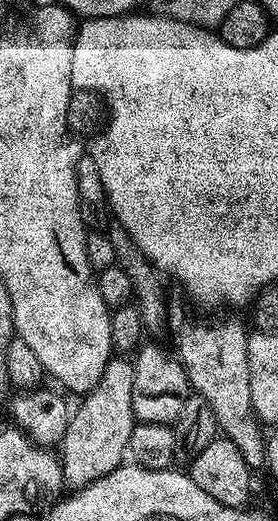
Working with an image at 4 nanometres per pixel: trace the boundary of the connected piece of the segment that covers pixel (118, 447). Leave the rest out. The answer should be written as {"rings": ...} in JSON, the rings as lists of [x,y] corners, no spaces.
{"rings":[[[111,356],[96,388],[81,401],[82,407],[71,413],[68,432],[60,443],[62,476],[67,487],[87,486],[89,482],[100,480],[117,466],[123,465],[130,448],[132,428],[136,424],[132,404],[133,370],[134,363],[129,357]]]}

